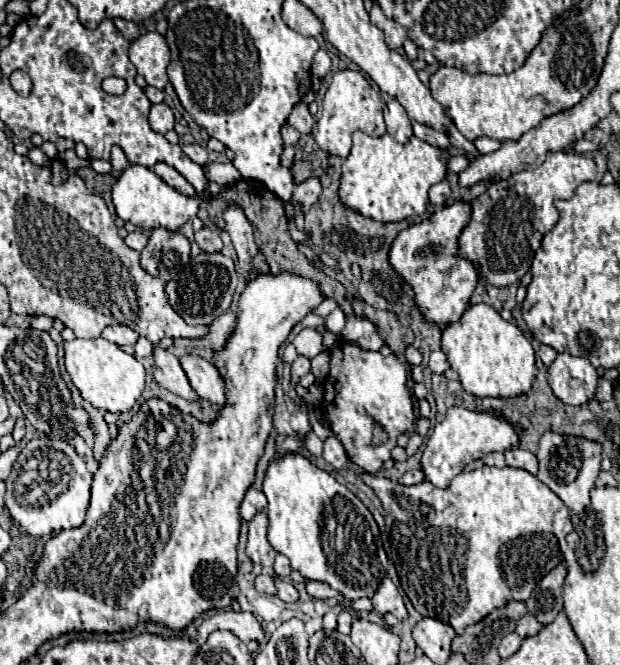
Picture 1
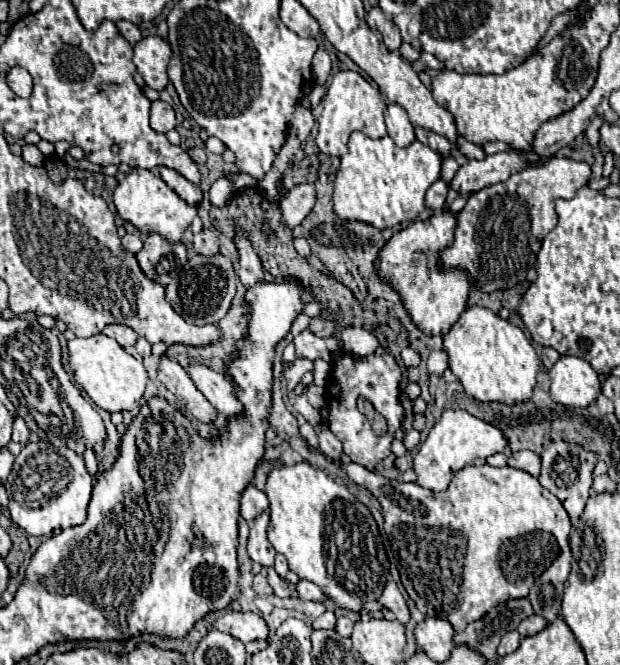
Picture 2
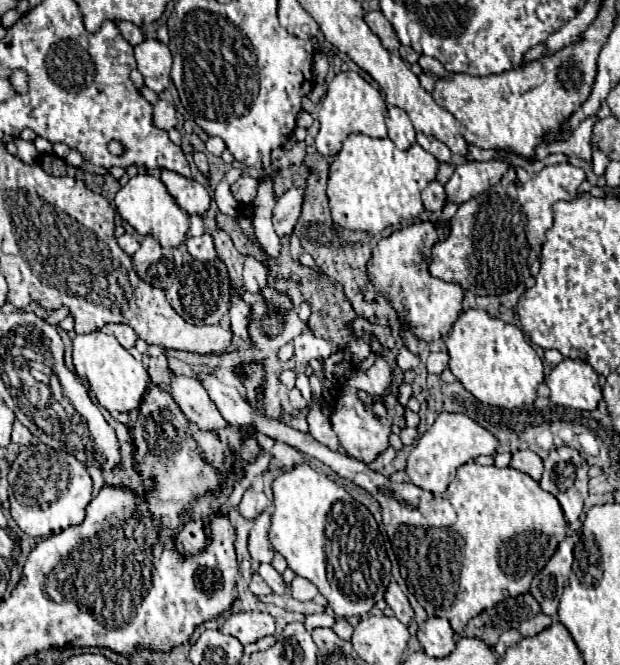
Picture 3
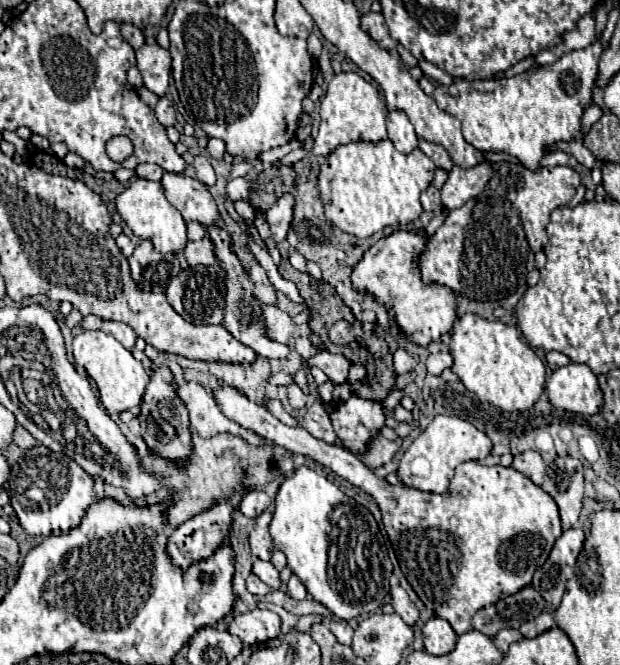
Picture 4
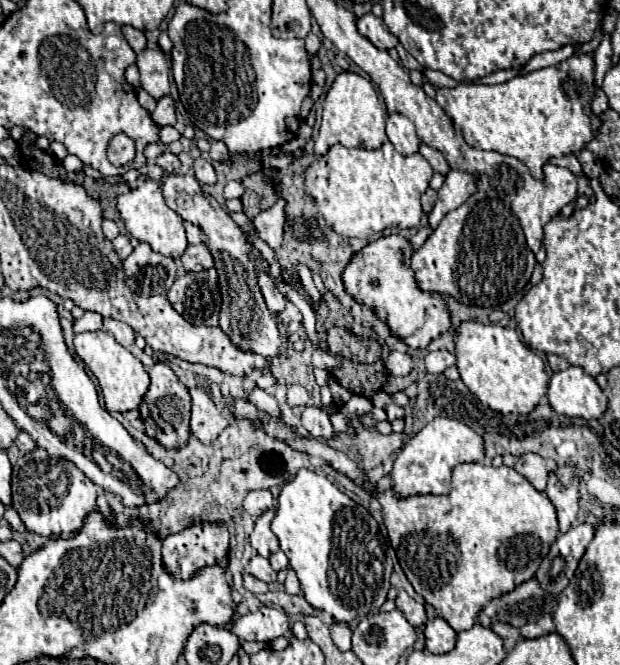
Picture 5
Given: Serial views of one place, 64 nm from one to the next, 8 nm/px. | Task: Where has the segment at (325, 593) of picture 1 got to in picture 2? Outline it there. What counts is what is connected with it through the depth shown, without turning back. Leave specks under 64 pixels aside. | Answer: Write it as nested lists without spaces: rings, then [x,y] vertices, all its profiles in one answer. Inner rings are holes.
[[[300,580],[296,584],[296,588],[298,588],[298,594],[300,594],[302,600],[324,600],[326,598],[324,592],[322,592],[322,588],[316,586],[316,584],[312,584],[310,580]]]

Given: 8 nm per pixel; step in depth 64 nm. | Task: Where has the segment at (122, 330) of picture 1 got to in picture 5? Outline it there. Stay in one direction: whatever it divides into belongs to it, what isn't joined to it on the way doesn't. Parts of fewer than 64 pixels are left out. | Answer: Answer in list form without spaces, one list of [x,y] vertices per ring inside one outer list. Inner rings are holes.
[[[104,318],[102,330],[108,332],[108,334],[112,334],[124,348],[130,348],[130,346],[134,344],[136,334],[134,334],[134,330],[132,330],[128,324],[124,324],[124,322],[118,322],[118,320],[112,320],[112,318]]]

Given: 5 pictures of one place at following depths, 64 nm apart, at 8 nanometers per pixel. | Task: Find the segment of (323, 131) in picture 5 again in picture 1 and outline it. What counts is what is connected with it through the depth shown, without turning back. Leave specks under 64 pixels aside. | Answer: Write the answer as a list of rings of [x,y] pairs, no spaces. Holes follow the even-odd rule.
[[[340,70],[332,76],[332,82],[324,94],[322,116],[318,118],[316,126],[318,134],[314,134],[314,140],[318,142],[318,146],[328,154],[346,158],[352,148],[352,132],[362,130],[370,136],[382,136],[386,132],[386,124],[382,118],[382,98],[360,72]]]

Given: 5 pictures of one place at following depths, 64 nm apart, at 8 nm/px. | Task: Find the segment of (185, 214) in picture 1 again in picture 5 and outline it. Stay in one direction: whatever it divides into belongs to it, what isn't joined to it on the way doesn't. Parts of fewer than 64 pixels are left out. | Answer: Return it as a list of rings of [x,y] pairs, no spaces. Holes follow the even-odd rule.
[[[144,180],[138,188],[118,196],[118,212],[126,224],[126,230],[140,242],[148,242],[154,252],[180,258],[186,250],[186,232],[184,232],[184,220],[178,212],[166,206],[162,188],[158,182]]]

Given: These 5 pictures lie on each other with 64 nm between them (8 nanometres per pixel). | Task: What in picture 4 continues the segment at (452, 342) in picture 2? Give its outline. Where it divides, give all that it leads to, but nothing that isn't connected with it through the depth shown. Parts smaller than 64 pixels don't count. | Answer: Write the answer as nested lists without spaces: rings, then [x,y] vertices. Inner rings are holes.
[[[464,314],[454,322],[450,352],[454,358],[452,372],[482,402],[490,402],[500,410],[530,410],[544,390],[546,368],[536,352],[522,338],[518,328],[500,320],[486,320],[478,314]]]

